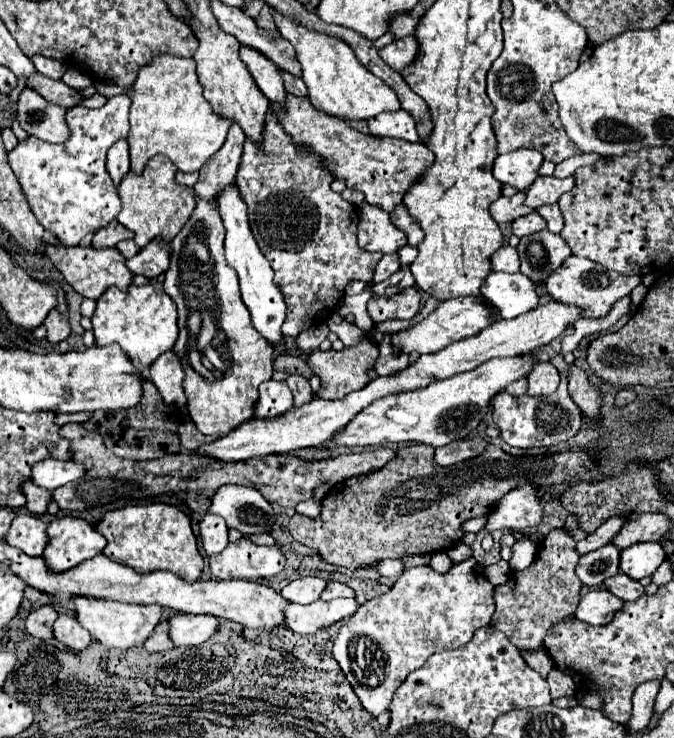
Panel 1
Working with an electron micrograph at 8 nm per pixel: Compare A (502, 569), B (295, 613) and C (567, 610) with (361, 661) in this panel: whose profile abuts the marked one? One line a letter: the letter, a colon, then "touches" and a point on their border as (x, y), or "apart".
A: touches (488, 579)
B: touches (351, 616)
C: touches (494, 605)

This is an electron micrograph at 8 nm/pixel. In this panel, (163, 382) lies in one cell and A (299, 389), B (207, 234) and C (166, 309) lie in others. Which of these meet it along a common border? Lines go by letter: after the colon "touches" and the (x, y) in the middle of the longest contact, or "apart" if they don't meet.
A: apart
B: touches (182, 381)
C: touches (157, 358)

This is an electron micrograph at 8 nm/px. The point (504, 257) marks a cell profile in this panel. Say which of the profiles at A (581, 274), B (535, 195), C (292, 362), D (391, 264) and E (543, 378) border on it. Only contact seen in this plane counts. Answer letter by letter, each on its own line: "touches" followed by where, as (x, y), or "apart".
A: apart
B: apart
C: apart
D: apart
E: apart

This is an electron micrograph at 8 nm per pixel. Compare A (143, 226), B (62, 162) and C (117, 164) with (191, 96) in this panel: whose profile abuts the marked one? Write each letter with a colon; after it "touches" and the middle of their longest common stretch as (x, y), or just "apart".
A: touches (155, 156)
B: touches (128, 111)
C: touches (128, 155)

